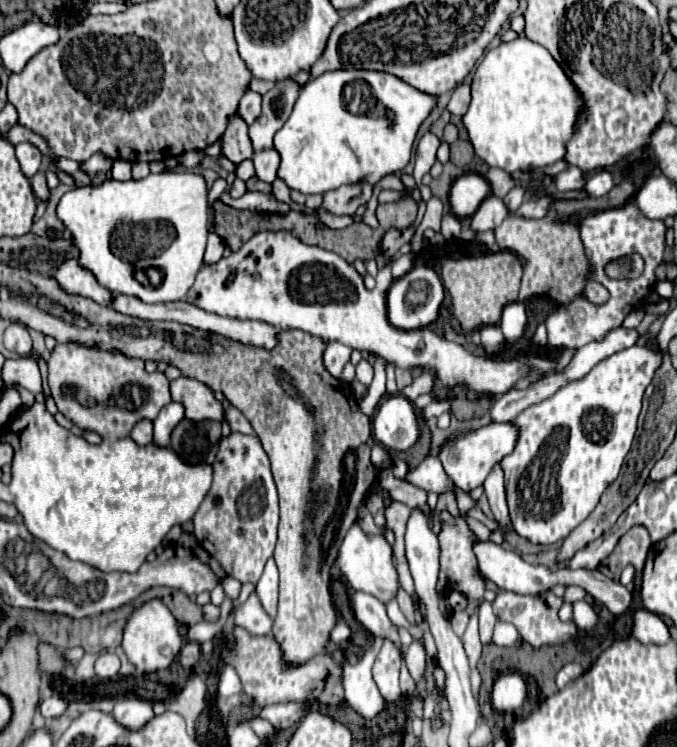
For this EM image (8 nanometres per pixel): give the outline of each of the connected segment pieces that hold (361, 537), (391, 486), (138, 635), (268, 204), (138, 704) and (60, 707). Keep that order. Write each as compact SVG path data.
M353 524L351 530L347 532L343 546L339 550L339 558L337 558L337 568L347 576L349 586L353 590L361 590L367 592L375 598L379 598L383 604L391 602L397 596L399 590L399 576L397 576L397 568L393 564L393 554L391 554L391 546L387 544L385 536L373 536L369 538L359 524Z
M381 470L379 484L391 492L391 500L397 500L397 502L403 502L411 508L417 508L427 516L427 520L431 520L431 508L427 504L427 492L425 490L421 490L421 488L417 488L405 480L395 478L391 470Z
M149 600L129 616L129 620L125 624L121 646L127 654L129 664L133 664L137 670L149 674L149 672L157 672L157 670L171 666L171 662L175 660L175 656L179 654L179 650L183 646L183 638L179 634L177 620L169 612L169 608L161 600Z
M227 192L221 196L221 200L225 204L231 204L235 208L249 208L253 212L271 212L271 214L289 214L291 206L287 202L277 200L273 194L261 194L261 192L247 192L245 196L241 196L239 200L231 200L227 196Z
M139 698L119 700L111 710L111 716L127 730L141 730L153 718L153 704Z
M51 696L51 698L43 700L39 708L41 708L41 714L45 718L61 718L65 714L65 710L67 710L67 702L63 698L59 698L59 696Z

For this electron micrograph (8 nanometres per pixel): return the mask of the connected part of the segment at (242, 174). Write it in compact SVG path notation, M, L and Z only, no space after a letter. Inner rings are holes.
M251 158L243 160L243 162L237 166L235 174L237 174L237 178L241 178L241 180L249 180L251 176L255 176L255 170L253 170L253 162L251 162Z

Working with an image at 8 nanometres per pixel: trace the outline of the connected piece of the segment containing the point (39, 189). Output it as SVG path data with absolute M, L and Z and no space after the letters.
M39 170L33 178L31 178L31 186L33 186L33 192L35 192L35 196L39 198L39 200L49 200L49 188L47 188L47 184L45 184L45 172L43 170Z

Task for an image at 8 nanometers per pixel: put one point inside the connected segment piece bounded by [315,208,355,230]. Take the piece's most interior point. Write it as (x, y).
(330, 220)

